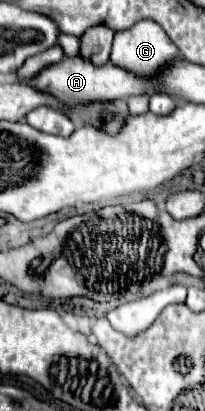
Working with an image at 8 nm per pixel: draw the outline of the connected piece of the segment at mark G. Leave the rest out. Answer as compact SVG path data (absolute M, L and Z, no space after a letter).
M152 19L138 21L132 29L114 35L110 61L142 77L158 73L168 61L178 57L176 45Z

